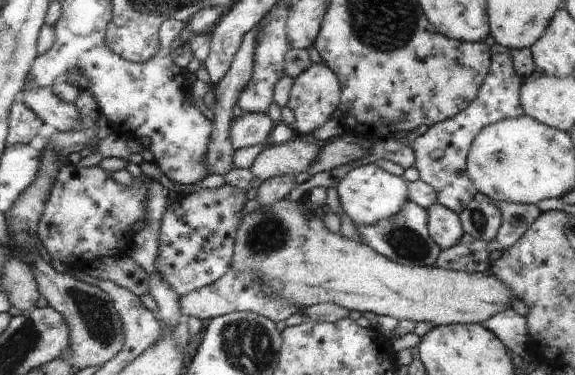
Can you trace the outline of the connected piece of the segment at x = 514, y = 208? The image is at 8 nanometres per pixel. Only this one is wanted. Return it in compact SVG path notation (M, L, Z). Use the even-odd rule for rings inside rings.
M499 202L497 203L497 206L499 206L499 209L501 210L503 223L496 241L503 247L500 252L503 253L508 252L517 242L520 242L543 213L537 206L529 204Z

